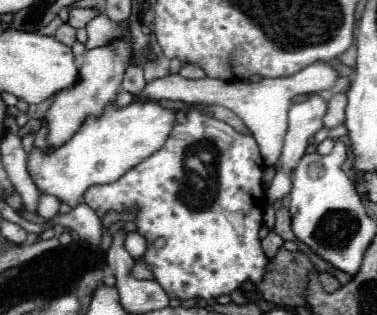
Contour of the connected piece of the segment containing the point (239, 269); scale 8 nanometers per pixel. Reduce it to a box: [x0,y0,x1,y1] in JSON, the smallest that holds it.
[84,117,268,299]

